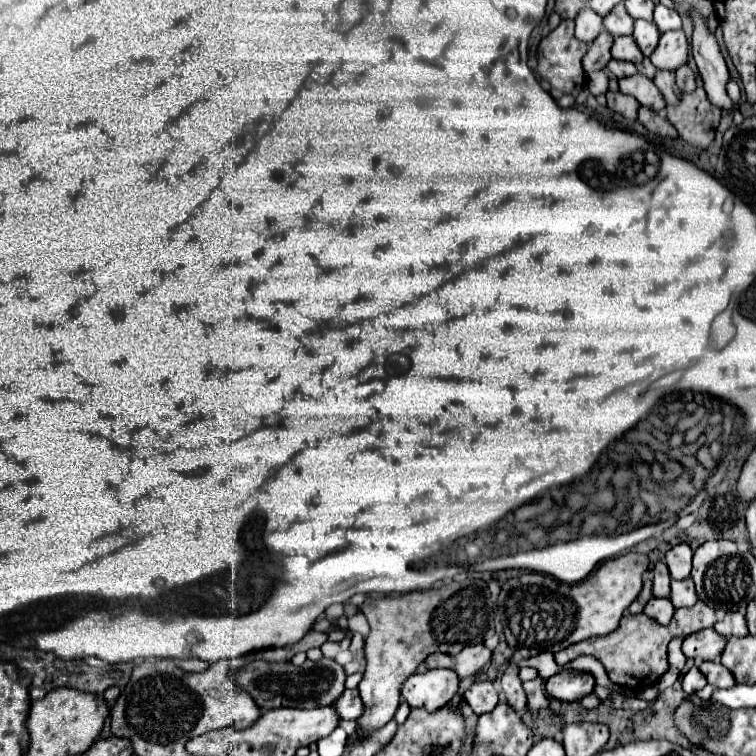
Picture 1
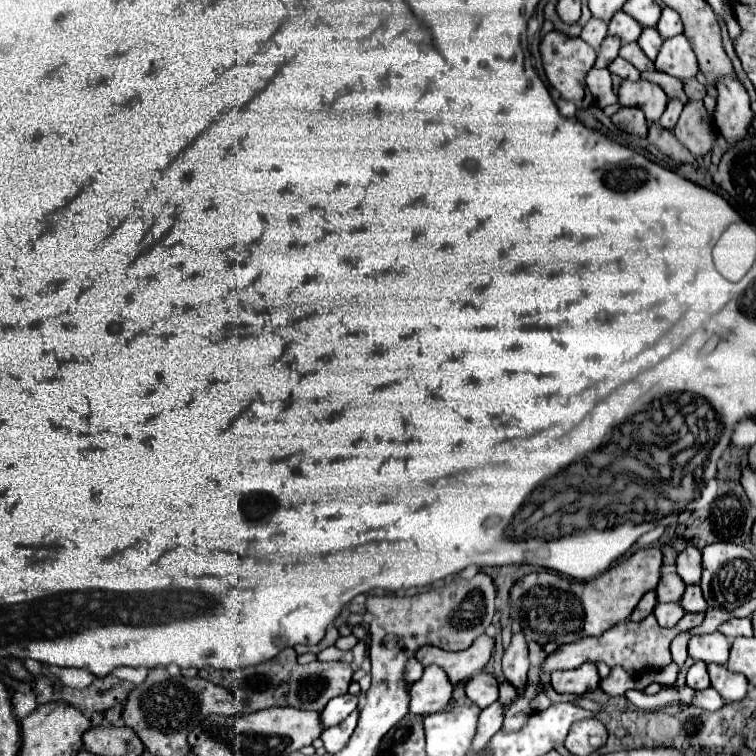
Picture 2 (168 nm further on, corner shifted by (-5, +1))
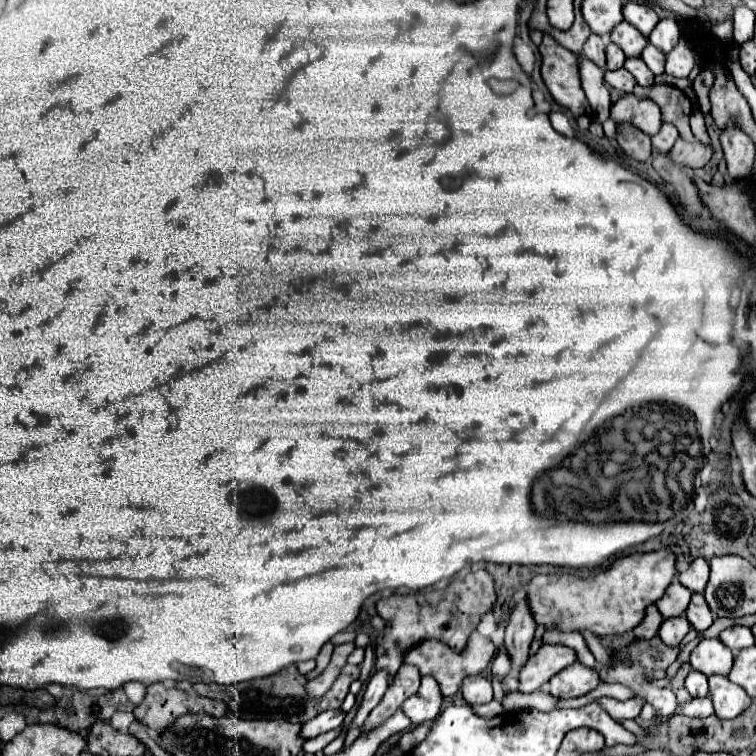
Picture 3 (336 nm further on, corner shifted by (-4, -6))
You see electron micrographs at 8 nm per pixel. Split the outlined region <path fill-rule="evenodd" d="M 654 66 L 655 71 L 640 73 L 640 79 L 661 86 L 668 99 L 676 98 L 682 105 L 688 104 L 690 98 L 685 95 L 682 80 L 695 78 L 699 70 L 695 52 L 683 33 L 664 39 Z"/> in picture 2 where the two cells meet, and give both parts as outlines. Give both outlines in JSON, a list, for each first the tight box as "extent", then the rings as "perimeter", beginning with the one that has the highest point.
[{"extent":[654,33,699,81],"perimeter":[[[683,33],[664,39],[654,66],[658,72],[665,72],[681,81],[695,78],[699,72],[695,52]]]},{"extent":[640,70,690,105],"perimeter":[[[658,70],[645,71],[640,73],[640,79],[661,86],[668,99],[676,98],[681,101],[682,105],[690,102],[690,98],[685,95],[683,81],[673,76],[669,76],[669,74],[665,74],[665,72],[658,72]]]}]

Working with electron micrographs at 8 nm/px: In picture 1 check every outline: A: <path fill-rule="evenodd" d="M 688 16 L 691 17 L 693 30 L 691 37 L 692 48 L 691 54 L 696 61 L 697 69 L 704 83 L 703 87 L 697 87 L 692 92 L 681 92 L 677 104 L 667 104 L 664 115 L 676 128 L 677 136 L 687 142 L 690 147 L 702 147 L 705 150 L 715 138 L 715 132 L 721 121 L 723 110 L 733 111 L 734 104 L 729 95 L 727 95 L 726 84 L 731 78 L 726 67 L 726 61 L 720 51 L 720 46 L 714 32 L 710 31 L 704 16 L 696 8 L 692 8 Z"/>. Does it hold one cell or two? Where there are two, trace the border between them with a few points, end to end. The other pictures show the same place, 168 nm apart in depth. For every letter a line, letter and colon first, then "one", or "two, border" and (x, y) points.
A: two, border (702, 88), (705, 90), (707, 98), (722, 110)

